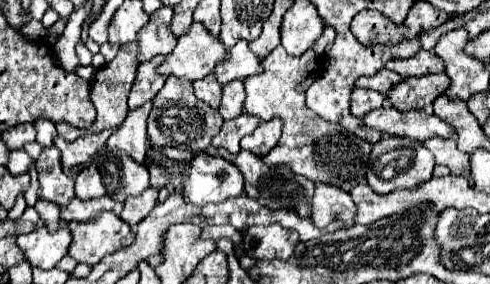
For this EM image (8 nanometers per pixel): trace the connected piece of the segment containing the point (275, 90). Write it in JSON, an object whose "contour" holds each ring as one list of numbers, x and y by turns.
{"contour":[[278,45,262,61,262,65,264,73,244,79,244,109,248,115,254,115,264,121,273,117,280,117,284,121,278,145,268,155,264,155,262,161,268,167,288,167,292,173,304,175,314,183,328,183,346,191,356,187,364,179,364,175,358,177,358,171,366,167,372,145,346,131,342,125,324,121,304,105,306,89,322,71,320,59,314,55,314,51,308,49,300,57,292,57,282,45]]}

